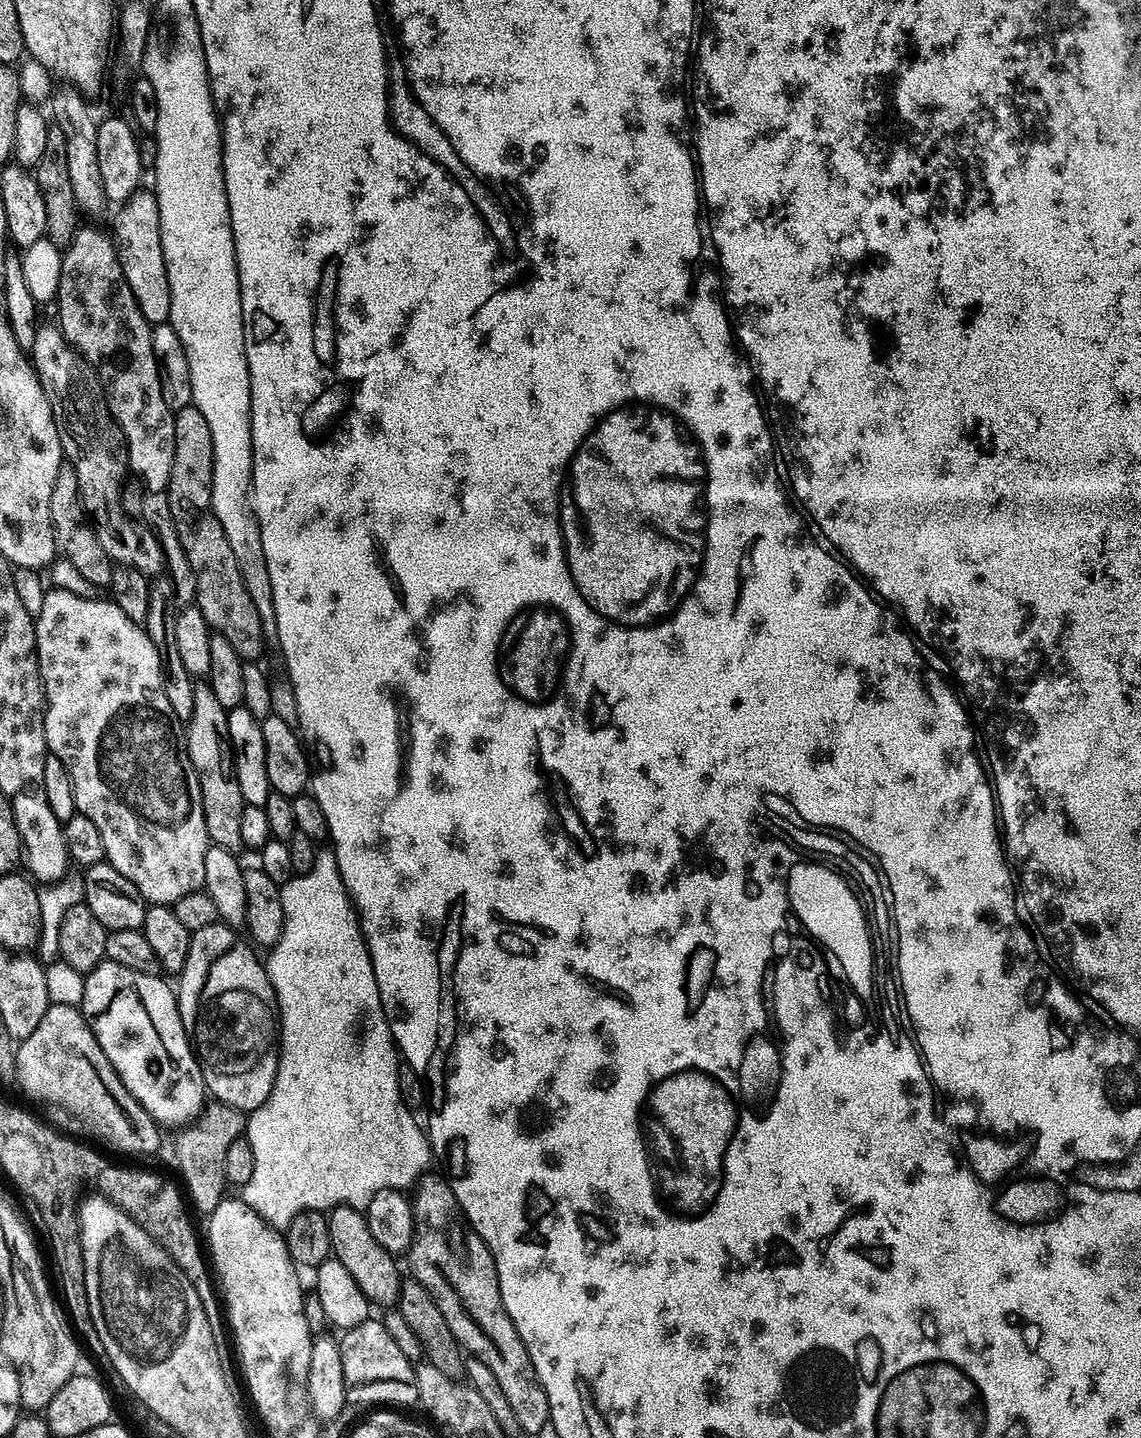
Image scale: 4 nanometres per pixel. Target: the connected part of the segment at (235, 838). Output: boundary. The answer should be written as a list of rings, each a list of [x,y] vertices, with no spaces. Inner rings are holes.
[[[204,682],[195,685],[193,698],[193,716],[186,722],[186,739],[188,741],[190,762],[200,779],[202,814],[206,818],[208,839],[215,847],[225,848],[231,852],[239,853],[244,848],[244,839],[242,838],[242,810],[244,809],[245,803],[242,798],[242,790],[238,790],[238,778],[232,770],[232,743],[230,742],[228,709],[222,706],[222,702],[218,702],[218,698],[214,698],[212,689]]]

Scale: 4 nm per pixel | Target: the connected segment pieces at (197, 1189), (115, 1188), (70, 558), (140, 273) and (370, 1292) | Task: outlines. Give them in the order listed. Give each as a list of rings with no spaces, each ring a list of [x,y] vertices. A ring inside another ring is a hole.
[[[212,1100],[201,1109],[193,1121],[177,1131],[179,1134],[174,1142],[174,1154],[178,1168],[187,1186],[185,1189],[191,1205],[195,1211],[197,1209],[202,1213],[202,1216],[211,1215],[225,1199],[225,1190],[228,1190],[225,1178],[226,1152],[231,1142],[243,1137],[246,1129],[245,1113],[228,1104]]]
[[[105,1163],[97,1170],[94,1183],[109,1200],[115,1201],[124,1211],[131,1213],[171,1254],[175,1263],[180,1261],[180,1256],[173,1256],[176,1248],[199,1248],[196,1256],[206,1256],[201,1237],[196,1237],[196,1232],[192,1229],[192,1220],[188,1217],[190,1208],[186,1203],[185,1193],[180,1188],[181,1193],[176,1189],[174,1181],[167,1180],[156,1172],[147,1172],[144,1168],[119,1168],[116,1164]],[[168,1220],[172,1220],[172,1228],[168,1228]]]
[[[67,462],[61,464],[58,478],[54,478],[54,490],[50,493],[50,522],[54,526],[54,546],[57,557],[72,563],[86,577],[86,582],[93,584],[96,589],[107,589],[112,582],[114,565],[106,550],[102,550],[92,525],[85,517],[78,490],[78,474],[74,466]]]
[[[138,191],[115,211],[110,235],[116,246],[122,274],[134,294],[134,302],[138,302],[138,310],[142,310],[149,324],[166,324],[170,314],[170,282],[162,254],[162,230],[155,191]]]
[[[337,1204],[335,1208],[327,1213],[328,1229],[332,1239],[331,1255],[350,1270],[358,1286],[362,1286],[362,1292],[373,1304],[384,1304],[383,1306],[395,1305],[400,1293],[400,1282],[402,1273],[396,1265],[397,1257],[388,1252],[370,1234],[367,1215],[361,1209],[351,1208],[349,1204]]]

